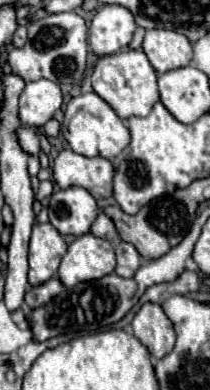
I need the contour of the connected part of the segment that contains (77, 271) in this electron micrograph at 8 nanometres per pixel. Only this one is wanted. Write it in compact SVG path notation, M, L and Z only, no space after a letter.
M85 233L77 237L61 257L59 279L65 287L73 287L89 279L101 279L101 275L113 273L113 269L113 245L107 239L95 237L93 233Z

